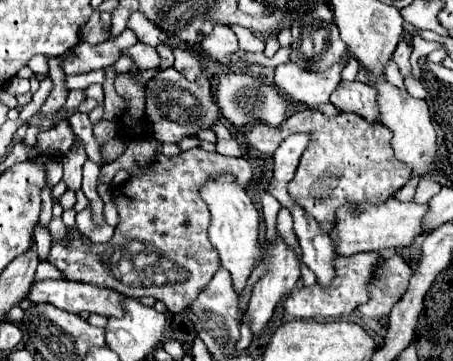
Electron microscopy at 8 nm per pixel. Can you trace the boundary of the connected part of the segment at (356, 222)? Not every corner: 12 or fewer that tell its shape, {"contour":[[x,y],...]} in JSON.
{"contour":[[427,205],[337,211],[335,251],[403,249],[421,235]]}

